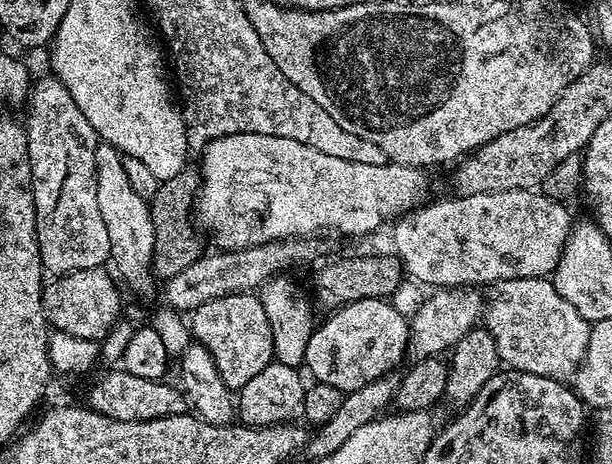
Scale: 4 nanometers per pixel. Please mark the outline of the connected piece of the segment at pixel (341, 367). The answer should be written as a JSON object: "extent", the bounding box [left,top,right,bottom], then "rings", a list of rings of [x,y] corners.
{"extent":[305,298,410,392],"rings":[[[365,298],[339,306],[327,322],[319,321],[314,327],[306,349],[305,369],[310,369],[314,382],[332,384],[351,392],[371,386],[403,365],[402,357],[408,354],[410,324],[408,319],[396,310],[390,300]]]}

